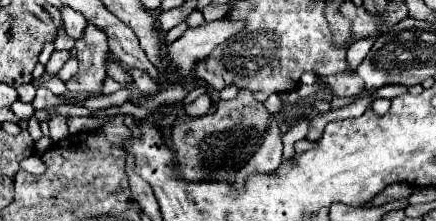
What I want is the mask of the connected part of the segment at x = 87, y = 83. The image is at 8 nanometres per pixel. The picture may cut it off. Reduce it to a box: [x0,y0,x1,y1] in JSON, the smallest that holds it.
[67,21,109,93]

